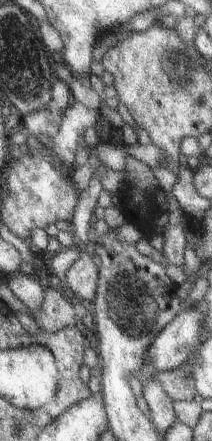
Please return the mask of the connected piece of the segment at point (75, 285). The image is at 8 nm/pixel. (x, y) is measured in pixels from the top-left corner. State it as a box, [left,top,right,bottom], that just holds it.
[63,253,98,305]

